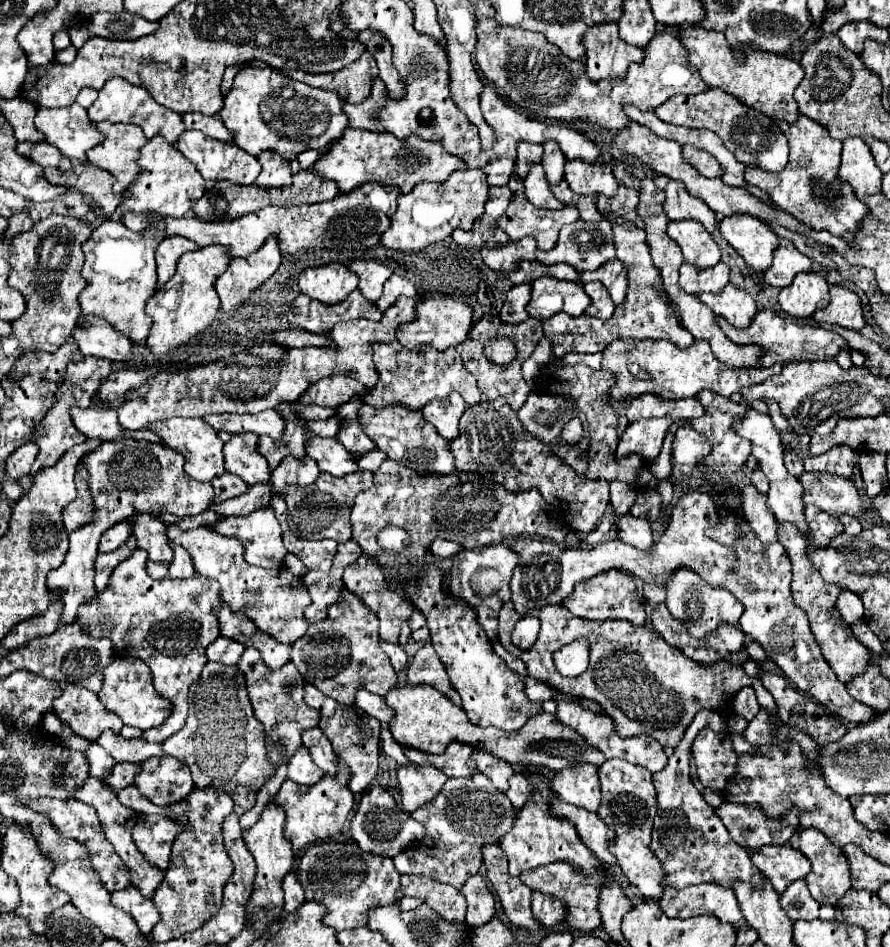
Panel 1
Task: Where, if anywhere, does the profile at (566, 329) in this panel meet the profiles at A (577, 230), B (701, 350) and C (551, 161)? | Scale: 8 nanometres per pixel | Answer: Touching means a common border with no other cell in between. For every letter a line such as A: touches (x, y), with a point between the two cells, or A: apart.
A: touches (612, 236)
B: touches (650, 339)
C: apart

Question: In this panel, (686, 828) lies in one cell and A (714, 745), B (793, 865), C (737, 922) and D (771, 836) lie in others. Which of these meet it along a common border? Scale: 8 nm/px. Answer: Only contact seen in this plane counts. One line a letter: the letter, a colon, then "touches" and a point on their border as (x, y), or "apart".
A: touches (700, 731)
B: touches (756, 866)
C: touches (703, 883)
D: touches (729, 833)

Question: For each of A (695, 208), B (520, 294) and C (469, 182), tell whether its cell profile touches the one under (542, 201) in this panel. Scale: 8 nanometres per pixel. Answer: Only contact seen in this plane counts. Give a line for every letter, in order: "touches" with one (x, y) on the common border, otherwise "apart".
A: apart
B: apart
C: apart

